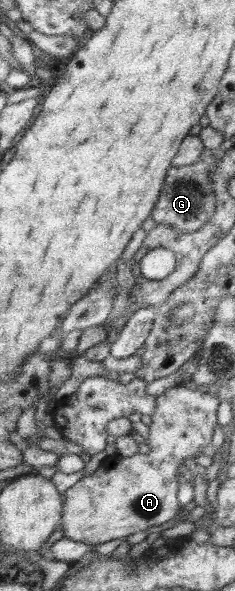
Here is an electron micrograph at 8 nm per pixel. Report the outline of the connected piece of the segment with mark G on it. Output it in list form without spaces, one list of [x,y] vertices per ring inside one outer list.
[[[204,150],[197,162],[182,167],[171,167],[166,172],[157,202],[150,214],[156,225],[170,226],[182,233],[194,232],[213,218],[217,197],[212,193],[211,173],[217,168],[219,159],[218,154]]]

